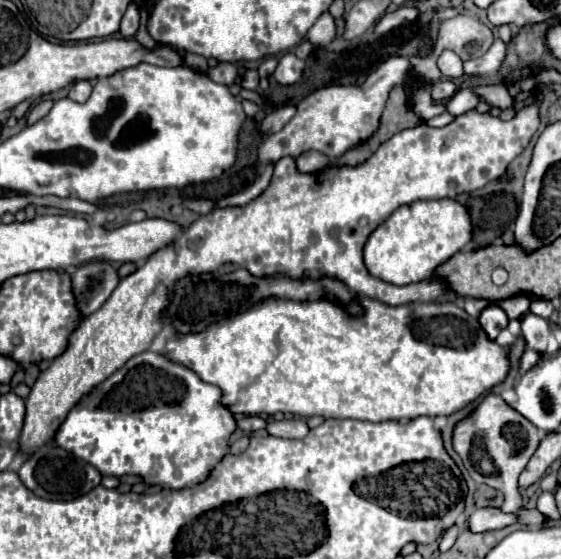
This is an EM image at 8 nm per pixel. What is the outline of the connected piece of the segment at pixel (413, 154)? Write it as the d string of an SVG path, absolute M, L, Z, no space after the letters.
M538 104L522 108L516 118L510 122L502 122L500 118L492 118L490 114L478 114L474 110L456 116L456 120L444 128L432 128L428 124L402 130L394 134L388 142L384 142L364 164L360 166L342 166L342 168L326 168L314 174L296 172L296 164L292 158L282 158L276 168L270 186L260 194L260 198L252 200L246 206L220 208L206 216L200 216L190 228L186 228L172 244L160 248L150 254L132 274L124 276L108 302L96 314L90 314L80 322L80 326L70 334L66 350L52 360L52 364L40 372L38 380L32 386L30 396L26 398L26 418L24 428L18 438L18 450L26 456L26 452L42 448L54 440L56 430L66 420L68 412L80 402L84 394L104 382L110 374L122 368L132 356L146 352L156 334L160 334L164 326L164 312L168 310L174 298L174 284L186 276L200 276L202 272L216 272L220 266L232 262L246 268L256 278L276 278L286 276L292 280L322 280L332 278L346 284L350 292L364 294L368 298L376 298L378 302L388 302L390 306L408 304L408 302L434 302L450 298L454 292L448 282L440 276L434 276L424 282L416 282L412 286L392 286L388 282L380 282L372 278L364 270L362 262L362 246L364 238L388 218L396 208L410 204L414 200L442 200L456 198L464 192L474 192L488 182L502 176L508 164L522 154L528 146L532 134L538 130Z

